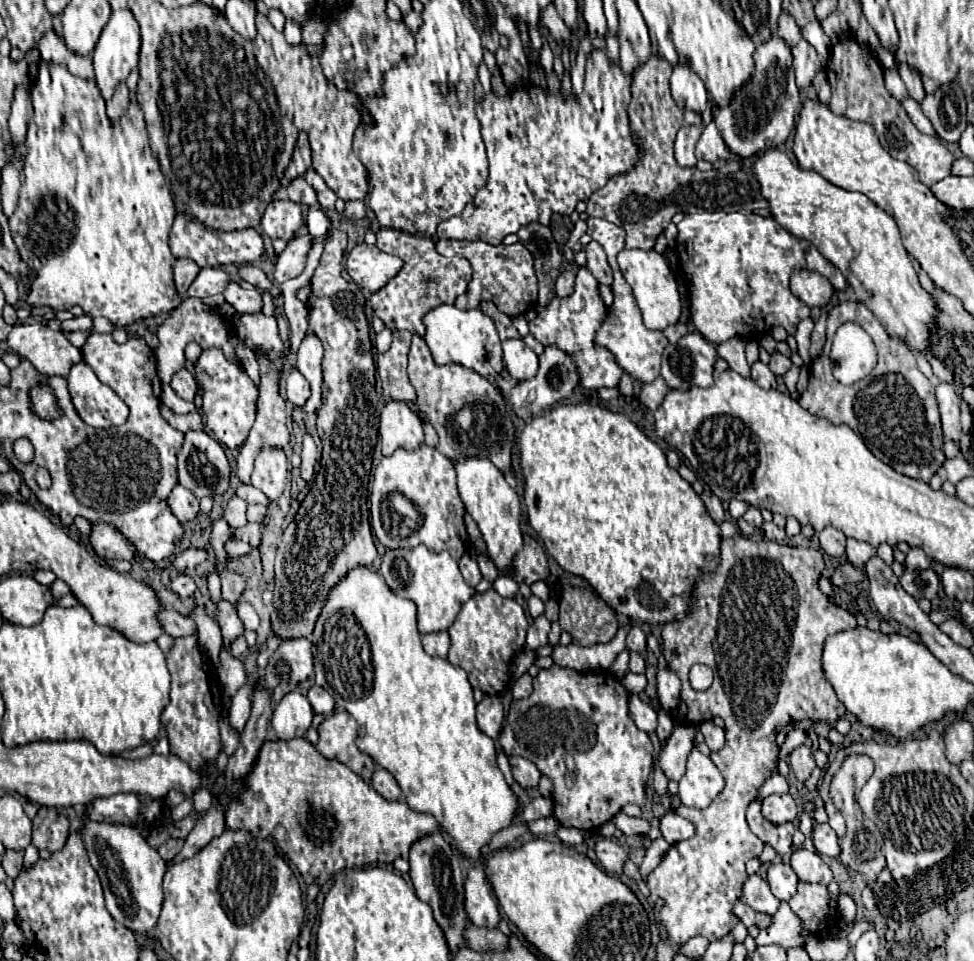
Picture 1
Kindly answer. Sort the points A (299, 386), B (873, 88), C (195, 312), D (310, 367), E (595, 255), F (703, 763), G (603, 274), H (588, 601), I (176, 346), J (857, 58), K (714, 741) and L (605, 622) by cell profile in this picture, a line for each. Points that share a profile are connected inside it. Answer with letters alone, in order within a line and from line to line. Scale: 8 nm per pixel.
A
B J
C I
D
E G
F
H L
K

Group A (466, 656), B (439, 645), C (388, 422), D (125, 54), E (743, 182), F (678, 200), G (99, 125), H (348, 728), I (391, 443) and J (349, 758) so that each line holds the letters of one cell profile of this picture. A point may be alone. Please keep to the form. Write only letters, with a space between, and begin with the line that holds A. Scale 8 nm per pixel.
A
B
C I
D
E F
G
H J

